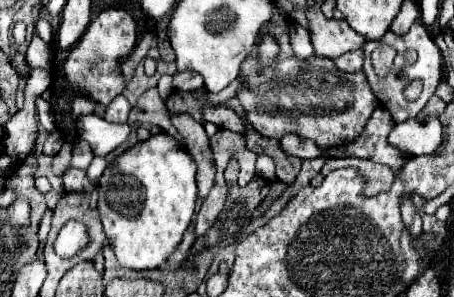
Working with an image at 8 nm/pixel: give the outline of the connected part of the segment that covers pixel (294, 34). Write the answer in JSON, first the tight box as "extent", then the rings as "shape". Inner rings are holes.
{"extent":[289,22,313,60],"shape":[[[297,22],[289,24],[289,42],[291,42],[291,48],[293,48],[293,52],[299,60],[305,60],[305,58],[313,56],[309,34],[301,24],[297,24]]]}

